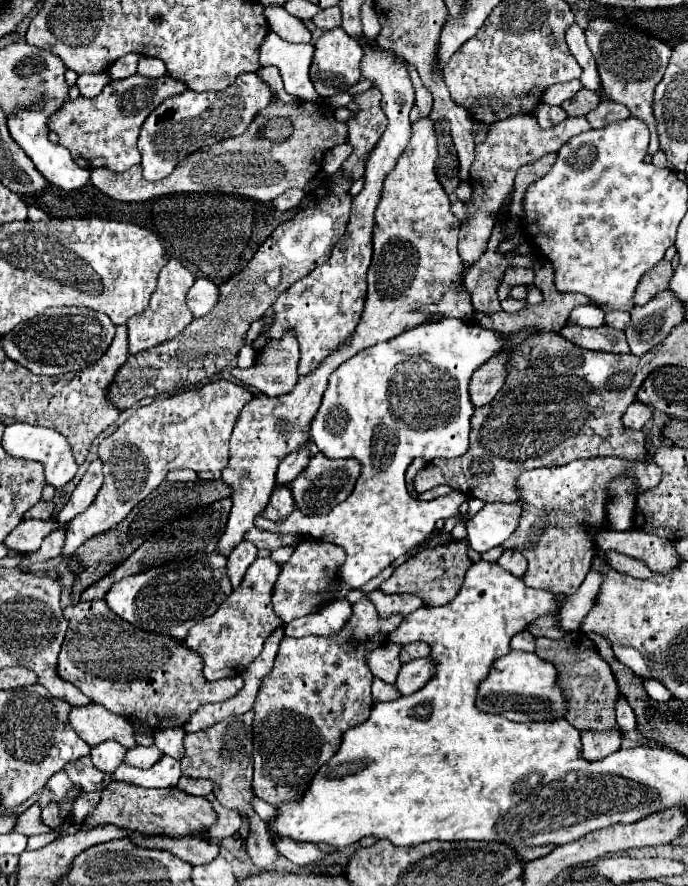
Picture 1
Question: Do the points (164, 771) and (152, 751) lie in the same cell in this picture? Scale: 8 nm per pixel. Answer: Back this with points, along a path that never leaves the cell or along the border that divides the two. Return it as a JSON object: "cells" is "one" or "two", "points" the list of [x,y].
{"cells":"two","points":[[123,764],[138,769],[149,769],[150,767],[152,767],[152,765],[154,765],[154,763],[159,762],[159,760],[163,757],[163,754]]}

